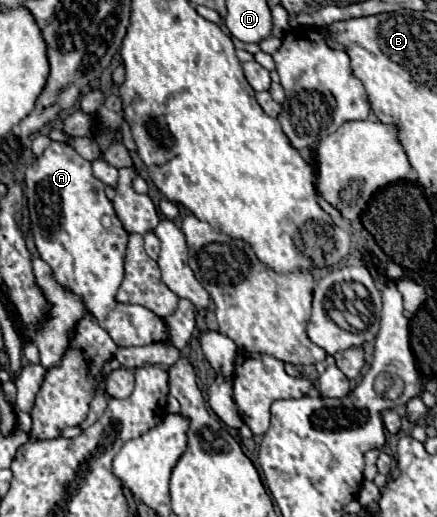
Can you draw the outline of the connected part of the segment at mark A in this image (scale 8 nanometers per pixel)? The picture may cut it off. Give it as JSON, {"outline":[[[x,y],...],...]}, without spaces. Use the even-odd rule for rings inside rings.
{"outline":[[[52,142],[40,158],[34,160],[32,166],[26,170],[26,198],[28,210],[32,220],[32,234],[34,244],[40,252],[40,258],[52,268],[54,278],[64,288],[78,294],[86,310],[102,324],[102,328],[112,336],[118,346],[146,346],[152,342],[162,342],[168,338],[168,330],[164,320],[150,312],[144,306],[120,304],[116,300],[118,286],[124,278],[124,252],[128,242],[128,232],[122,228],[120,220],[116,218],[112,202],[104,194],[104,184],[94,178],[92,164],[84,160],[68,142]]]}

